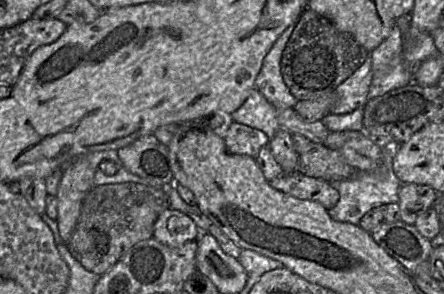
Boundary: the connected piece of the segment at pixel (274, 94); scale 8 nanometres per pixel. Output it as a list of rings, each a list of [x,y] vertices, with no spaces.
[[[292,23],[273,44],[255,80],[255,89],[260,91],[277,110],[293,108],[300,102],[290,93],[281,73],[282,54],[294,26],[295,23]]]

